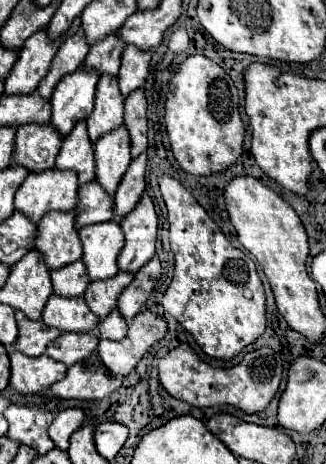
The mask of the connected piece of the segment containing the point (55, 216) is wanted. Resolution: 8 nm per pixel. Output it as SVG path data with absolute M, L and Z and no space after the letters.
M50 211L40 219L36 249L44 255L50 269L60 269L82 257L82 241L74 221L76 211Z

